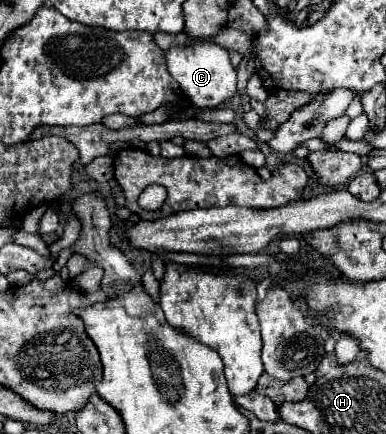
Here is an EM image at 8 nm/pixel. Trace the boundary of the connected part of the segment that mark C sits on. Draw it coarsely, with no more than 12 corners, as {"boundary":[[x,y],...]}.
{"boundary":[[215,43],[165,51],[171,77],[199,109],[237,95],[237,71]]}

